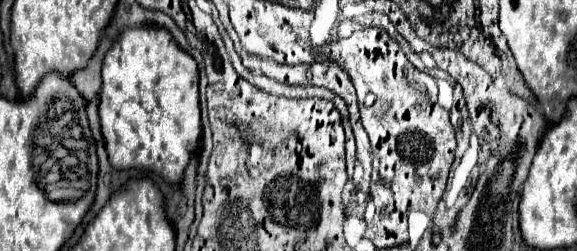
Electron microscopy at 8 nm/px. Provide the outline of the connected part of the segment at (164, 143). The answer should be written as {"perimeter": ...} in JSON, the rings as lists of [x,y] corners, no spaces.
{"perimeter":[[[145,25],[129,27],[111,45],[103,61],[103,89],[99,103],[99,119],[105,137],[109,161],[115,169],[147,169],[177,185],[183,181],[185,167],[201,141],[201,109],[199,109],[199,73],[195,59],[183,51],[167,29]]]}

